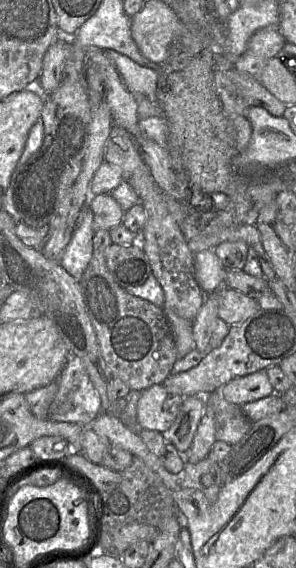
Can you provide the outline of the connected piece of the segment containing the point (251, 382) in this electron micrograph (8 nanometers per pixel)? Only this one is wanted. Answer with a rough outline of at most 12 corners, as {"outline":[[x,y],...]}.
{"outline":[[266,370],[235,378],[220,389],[238,406],[274,393]]}

